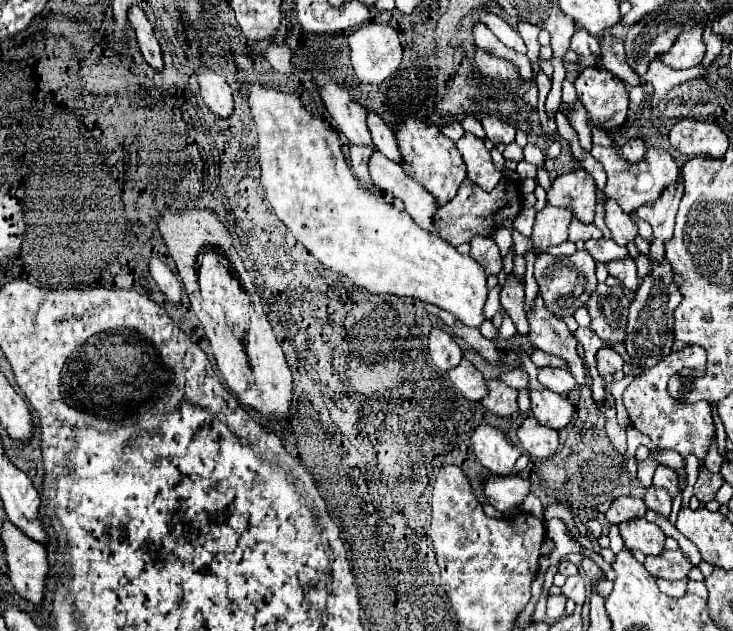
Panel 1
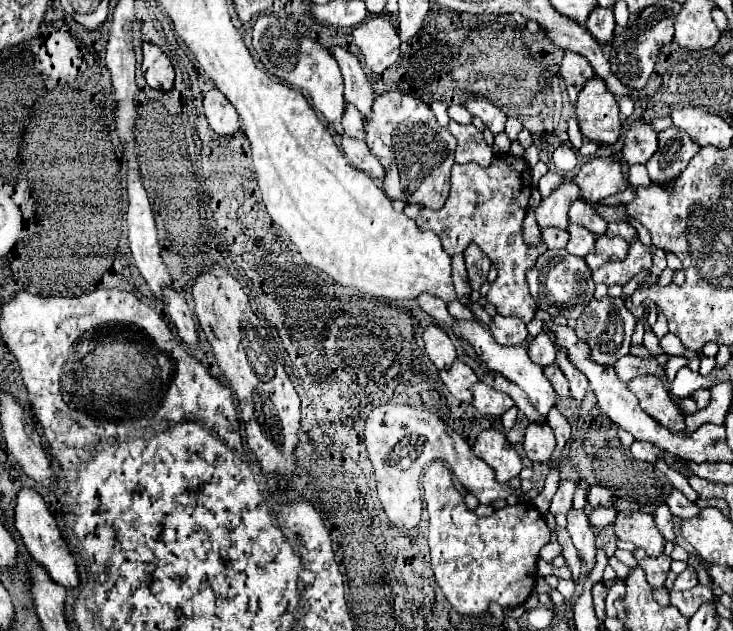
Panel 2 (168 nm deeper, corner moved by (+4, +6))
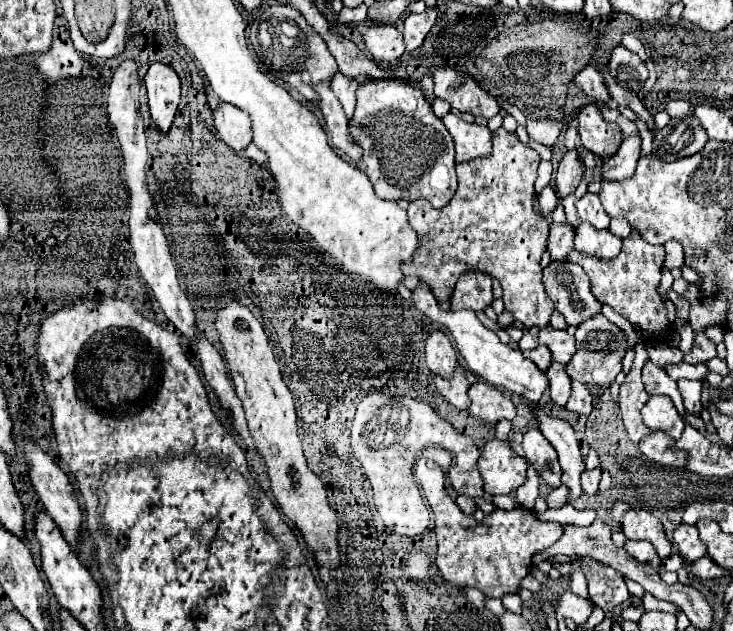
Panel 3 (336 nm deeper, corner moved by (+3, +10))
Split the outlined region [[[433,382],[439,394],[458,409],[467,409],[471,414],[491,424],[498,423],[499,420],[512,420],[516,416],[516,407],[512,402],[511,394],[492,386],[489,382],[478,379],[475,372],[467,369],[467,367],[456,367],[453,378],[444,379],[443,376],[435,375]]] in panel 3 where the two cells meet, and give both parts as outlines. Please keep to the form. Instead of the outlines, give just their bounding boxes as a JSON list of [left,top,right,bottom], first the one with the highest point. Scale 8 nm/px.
[[433,365,478,409],[467,379,516,424]]

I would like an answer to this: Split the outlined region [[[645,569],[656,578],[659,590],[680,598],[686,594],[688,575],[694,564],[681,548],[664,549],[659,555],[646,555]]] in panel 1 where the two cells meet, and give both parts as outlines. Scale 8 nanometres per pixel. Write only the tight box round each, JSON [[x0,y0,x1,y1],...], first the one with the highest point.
[[645,548,694,581],[656,578,688,598]]

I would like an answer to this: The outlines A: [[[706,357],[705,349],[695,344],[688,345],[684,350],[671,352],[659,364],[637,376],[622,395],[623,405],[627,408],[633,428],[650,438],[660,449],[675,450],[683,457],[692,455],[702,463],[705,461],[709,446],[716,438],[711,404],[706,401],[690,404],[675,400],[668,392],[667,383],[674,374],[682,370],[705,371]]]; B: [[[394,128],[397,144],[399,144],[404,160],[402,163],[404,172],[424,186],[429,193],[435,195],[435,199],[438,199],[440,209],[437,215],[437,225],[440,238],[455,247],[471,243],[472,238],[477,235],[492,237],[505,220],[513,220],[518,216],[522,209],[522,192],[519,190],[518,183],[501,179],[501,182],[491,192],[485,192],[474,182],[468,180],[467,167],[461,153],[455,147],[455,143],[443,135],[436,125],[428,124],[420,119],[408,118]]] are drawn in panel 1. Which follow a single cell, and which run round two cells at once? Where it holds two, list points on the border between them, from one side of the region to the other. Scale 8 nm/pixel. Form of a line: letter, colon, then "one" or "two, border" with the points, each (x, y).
A: one
B: two, border (467, 179), (458, 187), (456, 193), (449, 201), (440, 205)

